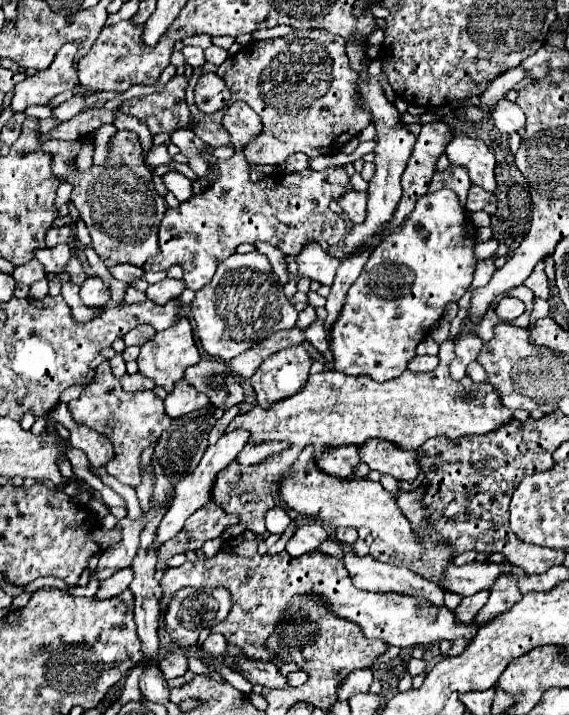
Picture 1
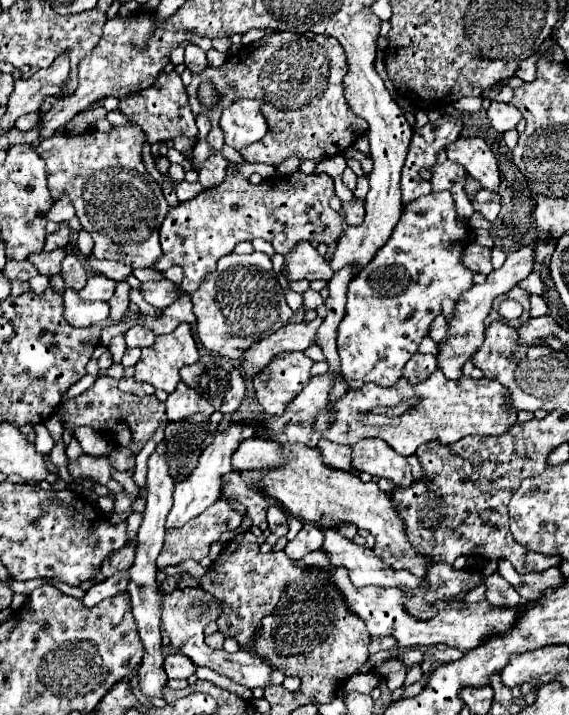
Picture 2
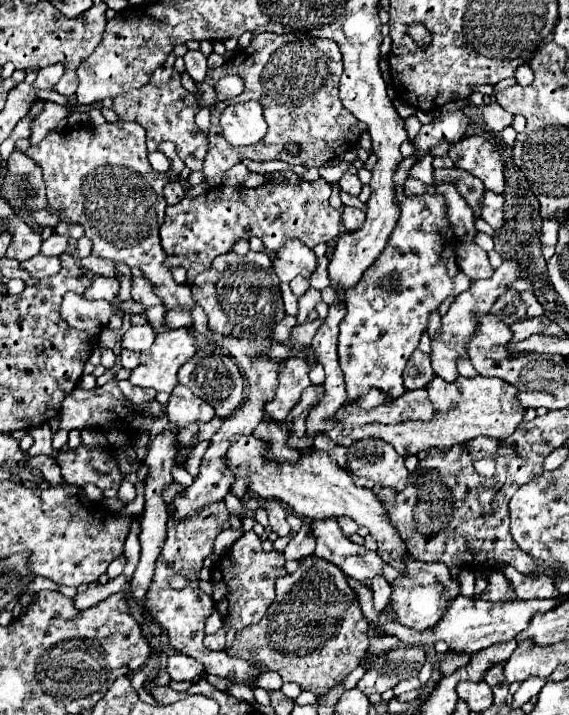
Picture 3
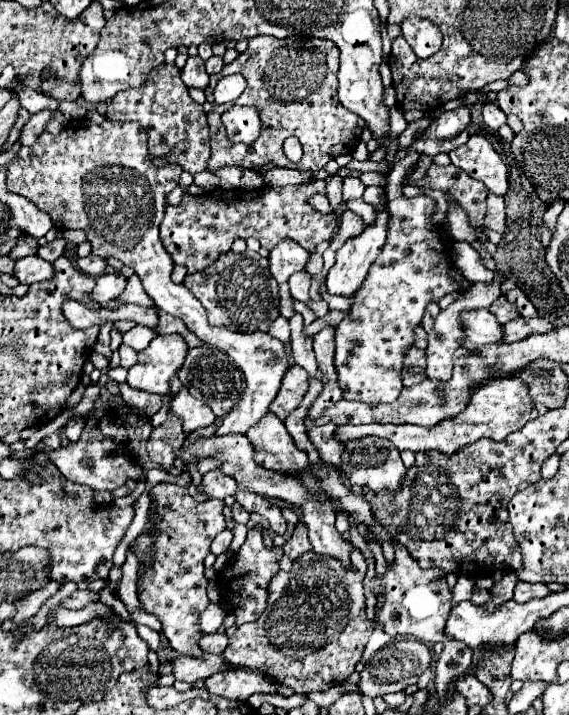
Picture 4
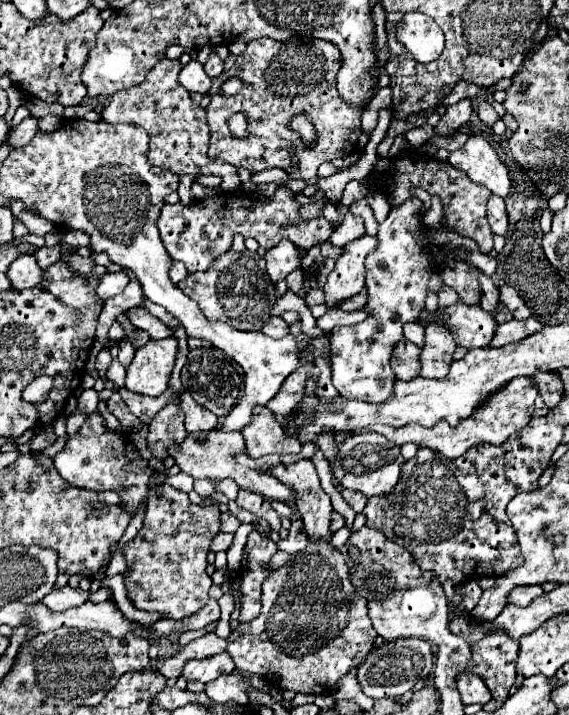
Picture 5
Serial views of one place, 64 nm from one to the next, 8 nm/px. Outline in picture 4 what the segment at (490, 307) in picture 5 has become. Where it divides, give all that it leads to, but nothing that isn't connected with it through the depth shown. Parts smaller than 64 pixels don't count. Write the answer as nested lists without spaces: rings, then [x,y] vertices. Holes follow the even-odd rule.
[[[454,242],[452,246],[452,262],[464,270],[464,274],[472,282],[490,284],[494,280],[494,272],[480,264],[480,254],[468,242]]]

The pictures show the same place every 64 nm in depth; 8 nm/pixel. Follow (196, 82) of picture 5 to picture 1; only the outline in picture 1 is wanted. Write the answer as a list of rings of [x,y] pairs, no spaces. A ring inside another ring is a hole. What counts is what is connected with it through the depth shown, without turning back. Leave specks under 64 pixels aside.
[[[184,46],[182,54],[186,58],[186,64],[190,64],[192,68],[202,68],[206,64],[204,58],[204,50],[202,48],[194,48],[194,46]]]

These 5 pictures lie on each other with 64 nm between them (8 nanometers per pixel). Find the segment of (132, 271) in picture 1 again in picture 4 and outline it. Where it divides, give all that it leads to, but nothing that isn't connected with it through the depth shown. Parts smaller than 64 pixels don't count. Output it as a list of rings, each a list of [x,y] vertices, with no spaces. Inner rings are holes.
[[[86,256],[86,258],[76,258],[76,268],[88,276],[102,276],[106,262],[100,256]]]

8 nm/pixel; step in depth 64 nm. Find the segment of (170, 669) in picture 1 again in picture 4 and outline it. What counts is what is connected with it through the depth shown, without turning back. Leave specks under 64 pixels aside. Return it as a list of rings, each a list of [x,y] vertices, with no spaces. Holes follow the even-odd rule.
[[[206,654],[200,658],[180,656],[174,660],[176,680],[184,680],[190,684],[196,680],[206,680],[224,670],[228,670],[228,660],[224,656],[214,656],[214,654]]]

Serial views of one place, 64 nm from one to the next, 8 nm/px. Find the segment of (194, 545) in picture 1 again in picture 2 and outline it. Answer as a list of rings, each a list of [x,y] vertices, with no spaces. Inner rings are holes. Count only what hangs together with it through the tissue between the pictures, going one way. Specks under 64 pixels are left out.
[[[218,500],[216,504],[212,504],[212,508],[204,510],[200,516],[196,516],[196,520],[190,520],[188,524],[184,524],[182,528],[174,528],[166,534],[166,544],[156,560],[156,566],[158,570],[162,572],[166,566],[176,566],[176,564],[182,564],[184,560],[188,558],[194,558],[196,562],[200,562],[202,558],[208,556],[210,552],[210,546],[220,538],[222,532],[228,532],[228,530],[236,530],[238,526],[242,524],[242,516],[238,512],[234,512],[226,500]]]

